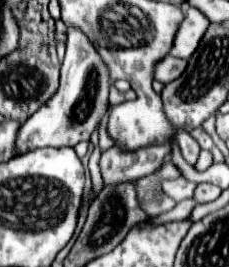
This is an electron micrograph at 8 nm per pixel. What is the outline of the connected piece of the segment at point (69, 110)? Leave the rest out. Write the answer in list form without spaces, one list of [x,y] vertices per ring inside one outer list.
[[[77,29],[67,31],[67,53],[61,65],[61,81],[57,93],[41,105],[21,127],[17,137],[19,155],[27,153],[29,149],[37,147],[75,147],[79,141],[89,141],[91,133],[95,131],[99,119],[107,111],[107,95],[109,95],[109,73],[101,57],[89,41],[85,41],[83,33]]]

